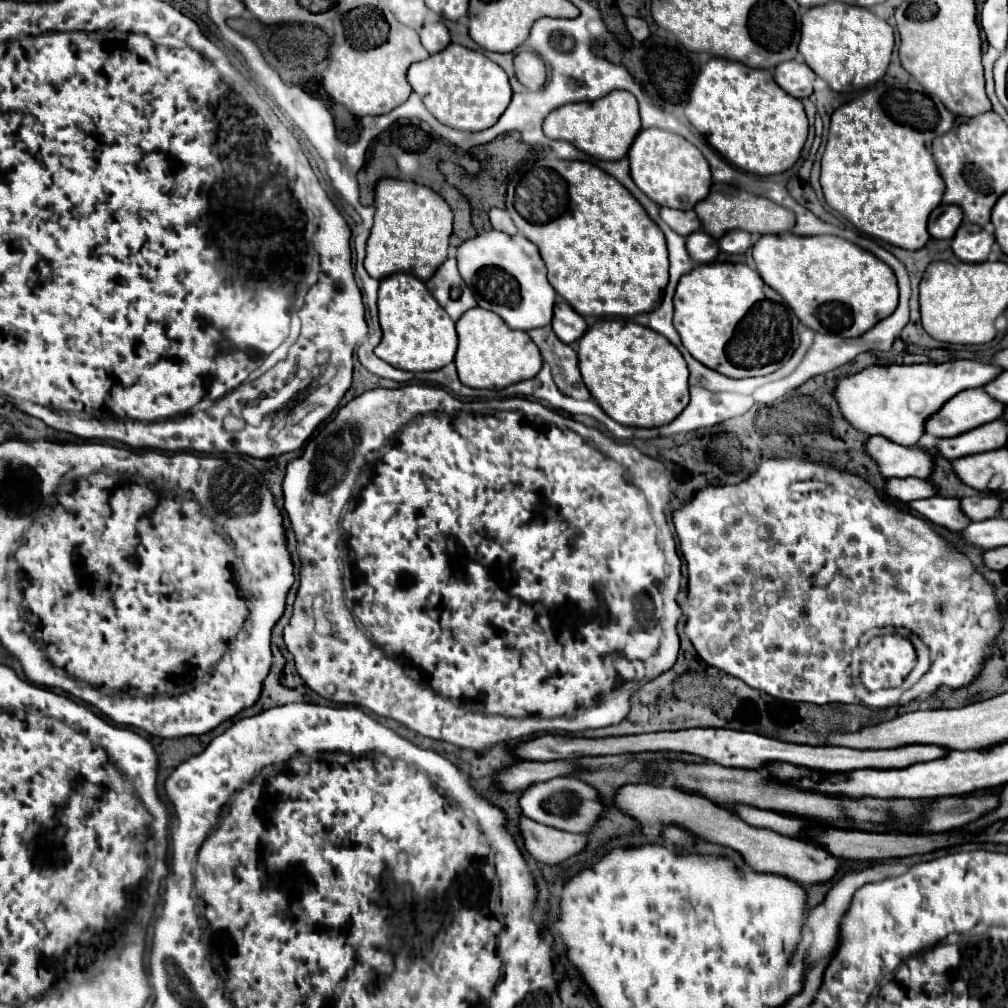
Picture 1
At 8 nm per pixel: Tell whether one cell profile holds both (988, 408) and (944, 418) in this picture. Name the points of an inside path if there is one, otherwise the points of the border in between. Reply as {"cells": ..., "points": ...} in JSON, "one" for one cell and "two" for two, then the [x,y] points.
{"cells":"one","points":[[954,411]]}

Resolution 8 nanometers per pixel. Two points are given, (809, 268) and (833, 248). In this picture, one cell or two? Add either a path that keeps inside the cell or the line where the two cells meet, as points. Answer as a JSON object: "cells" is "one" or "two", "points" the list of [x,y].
{"cells":"one","points":[[811,269]]}

